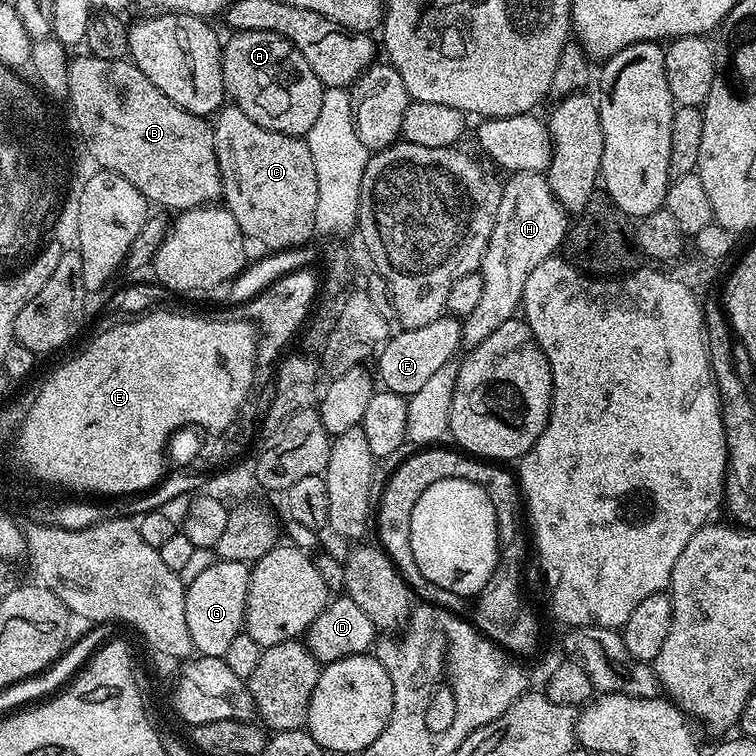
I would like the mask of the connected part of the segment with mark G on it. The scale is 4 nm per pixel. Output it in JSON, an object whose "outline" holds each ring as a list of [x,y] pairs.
{"outline":[[[219,558],[213,561],[213,564],[206,565],[192,581],[187,581],[184,590],[186,626],[190,629],[192,647],[199,655],[222,658],[230,647],[230,641],[244,627],[250,568],[242,562],[230,562]]]}

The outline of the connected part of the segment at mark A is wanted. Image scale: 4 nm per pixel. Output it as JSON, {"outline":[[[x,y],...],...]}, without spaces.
{"outline":[[[246,30],[232,32],[229,40],[222,44],[222,74],[224,86],[229,97],[234,99],[235,107],[241,108],[258,126],[266,126],[266,130],[281,132],[287,136],[307,137],[310,126],[318,119],[318,110],[322,110],[322,94],[324,85],[318,74],[310,70],[310,62],[302,58],[302,54],[285,38],[266,30]]]}

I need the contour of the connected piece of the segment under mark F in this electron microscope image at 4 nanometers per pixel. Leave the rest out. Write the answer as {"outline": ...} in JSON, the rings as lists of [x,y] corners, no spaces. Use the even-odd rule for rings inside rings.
{"outline":[[[451,314],[439,316],[436,320],[427,320],[417,328],[405,328],[396,333],[379,349],[379,383],[387,391],[405,398],[421,389],[439,368],[453,361],[456,347],[461,347],[461,321]],[[396,336],[396,337],[395,337]],[[381,351],[381,352],[380,352]],[[381,380],[381,382],[380,382]]]}

